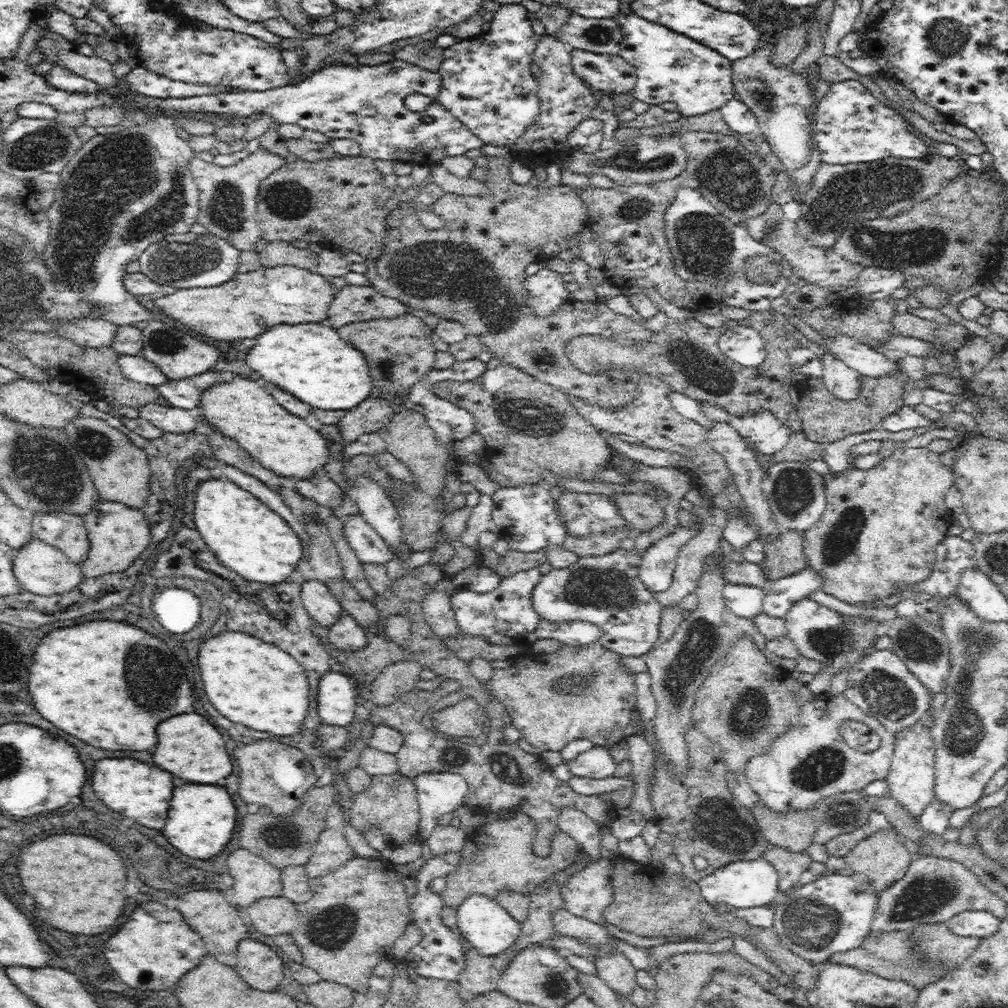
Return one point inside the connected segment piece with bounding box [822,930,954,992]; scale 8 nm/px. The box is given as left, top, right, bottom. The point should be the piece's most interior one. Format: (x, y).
(894, 954)

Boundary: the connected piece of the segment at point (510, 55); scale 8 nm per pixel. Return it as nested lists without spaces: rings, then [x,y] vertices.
[[[521,4],[500,7],[491,20],[489,31],[470,38],[455,39],[450,47],[443,49],[442,62],[436,68],[440,75],[440,104],[472,131],[482,144],[514,145],[540,118],[539,81],[536,81],[531,71],[540,35],[532,30],[532,19],[526,14],[527,10]]]

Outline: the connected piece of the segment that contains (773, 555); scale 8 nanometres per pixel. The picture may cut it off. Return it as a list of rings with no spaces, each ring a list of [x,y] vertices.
[[[796,531],[784,532],[780,542],[763,546],[764,554],[756,565],[762,571],[762,577],[769,584],[779,578],[799,573],[806,568],[802,554],[802,533]]]

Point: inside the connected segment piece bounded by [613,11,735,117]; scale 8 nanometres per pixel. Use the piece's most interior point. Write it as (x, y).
(669, 67)

